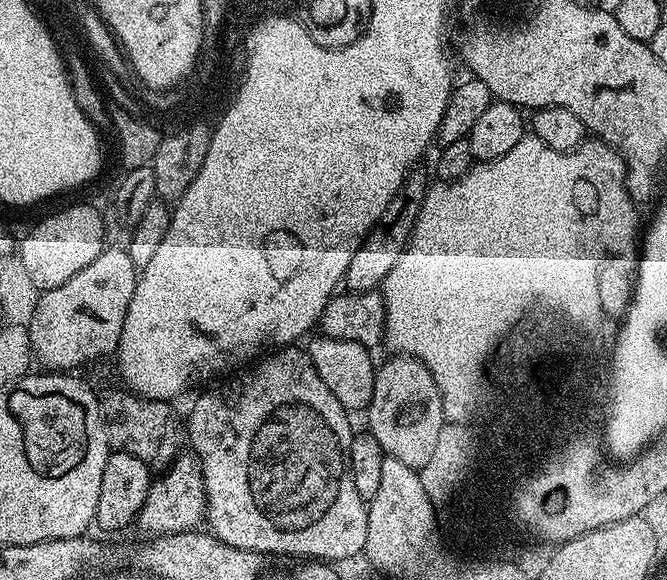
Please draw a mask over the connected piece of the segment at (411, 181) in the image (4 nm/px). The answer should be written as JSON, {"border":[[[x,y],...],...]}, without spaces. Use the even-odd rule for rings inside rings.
{"border":[[[419,170],[413,171],[404,181],[400,193],[390,202],[380,221],[369,230],[368,237],[362,242],[362,246],[354,250],[354,258],[350,258],[350,266],[346,270],[343,282],[343,287],[349,293],[370,292],[383,285],[386,274],[394,270],[398,258],[402,258],[402,254],[408,248],[416,219],[422,210],[424,195],[427,194],[429,187],[429,181],[424,181],[424,176]]]}

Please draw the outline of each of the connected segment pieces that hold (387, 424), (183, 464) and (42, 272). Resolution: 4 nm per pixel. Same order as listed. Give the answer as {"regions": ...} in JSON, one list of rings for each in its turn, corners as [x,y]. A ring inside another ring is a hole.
{"regions":[[[[398,355],[388,359],[392,360],[381,363],[376,370],[374,394],[366,409],[366,428],[378,438],[378,446],[385,456],[419,470],[433,456],[434,445],[445,423],[442,398],[430,370],[426,370],[421,360]]],[[[177,455],[167,470],[161,471],[148,487],[146,502],[140,515],[136,517],[135,527],[144,531],[145,537],[165,536],[175,532],[191,532],[205,523],[208,503],[204,494],[204,479],[200,462],[195,455]]],[[[76,204],[38,221],[24,237],[20,236],[18,257],[34,286],[41,292],[54,290],[54,286],[62,286],[62,282],[74,278],[78,270],[86,270],[106,247],[104,222],[105,217],[100,216],[98,209],[88,204]]]]}

